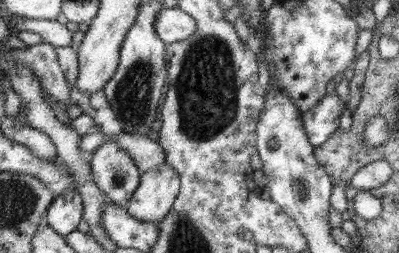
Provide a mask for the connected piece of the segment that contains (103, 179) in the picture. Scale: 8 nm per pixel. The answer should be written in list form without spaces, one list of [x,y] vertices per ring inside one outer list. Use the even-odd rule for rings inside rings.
[[[114,141],[102,143],[90,158],[91,177],[109,202],[120,207],[130,203],[141,181],[141,171],[132,156]]]

